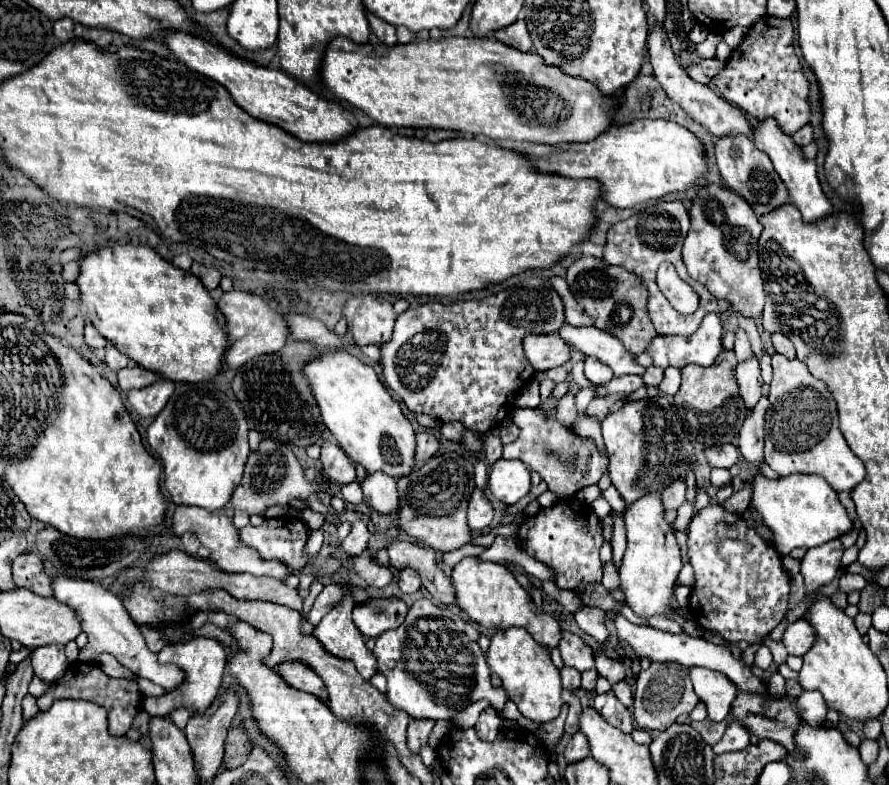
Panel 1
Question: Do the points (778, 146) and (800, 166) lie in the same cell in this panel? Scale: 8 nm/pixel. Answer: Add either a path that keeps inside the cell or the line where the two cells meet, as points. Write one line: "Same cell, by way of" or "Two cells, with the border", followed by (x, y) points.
Same cell, by way of (784, 162)

